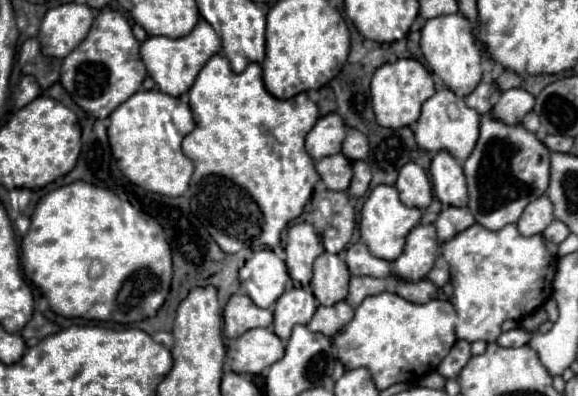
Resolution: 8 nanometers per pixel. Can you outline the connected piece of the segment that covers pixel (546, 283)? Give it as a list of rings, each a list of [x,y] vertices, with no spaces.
[[[473,224],[465,232],[441,246],[443,258],[451,266],[453,296],[449,302],[457,310],[457,338],[467,342],[495,342],[501,334],[505,320],[521,320],[553,292],[553,276],[557,268],[557,256],[553,256],[543,236],[521,236],[515,224],[507,224],[497,232]]]

